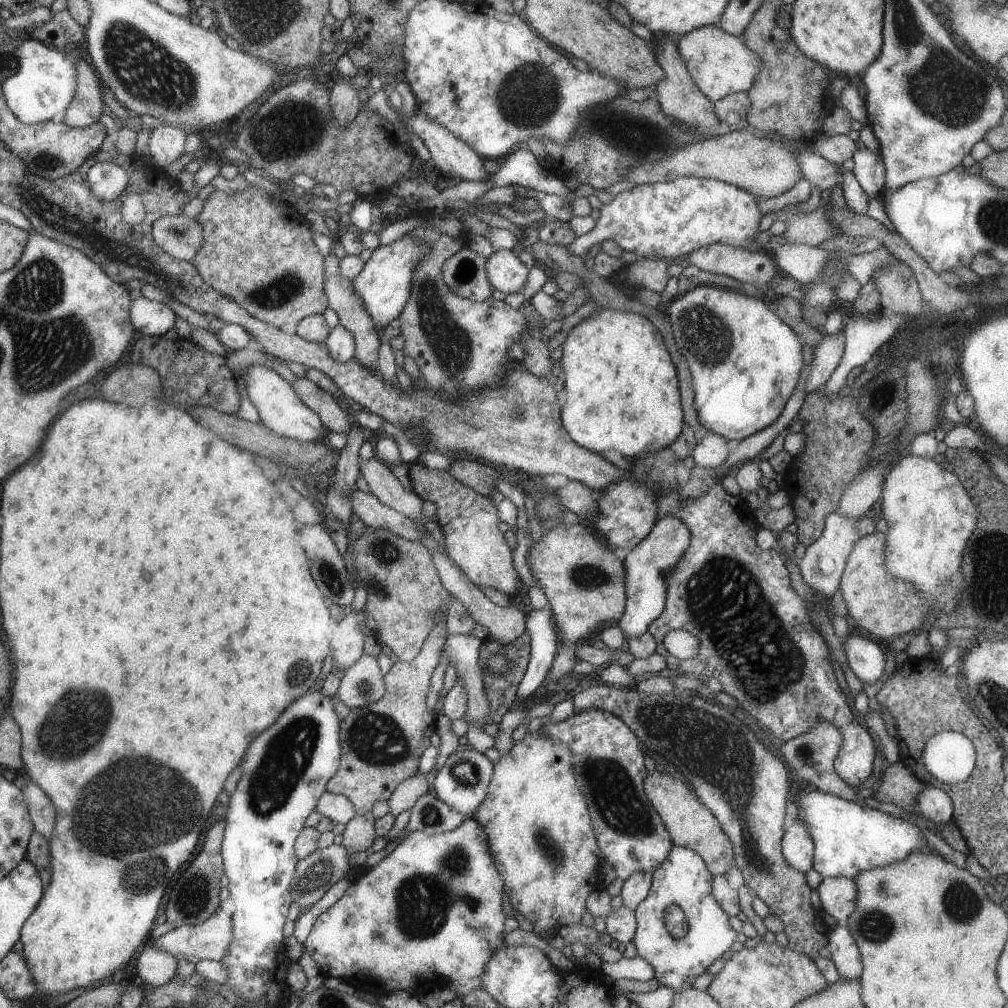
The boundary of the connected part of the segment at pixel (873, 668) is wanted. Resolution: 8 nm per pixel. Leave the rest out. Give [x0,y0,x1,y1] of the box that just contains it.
[843,632,887,683]

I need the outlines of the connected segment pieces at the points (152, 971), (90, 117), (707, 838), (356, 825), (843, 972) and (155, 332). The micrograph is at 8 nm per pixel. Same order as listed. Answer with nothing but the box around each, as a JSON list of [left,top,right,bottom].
[[135,941,177,988],[64,58,109,127],[645,770,734,876],[343,813,376,854],[829,924,863,979],[132,297,176,336]]

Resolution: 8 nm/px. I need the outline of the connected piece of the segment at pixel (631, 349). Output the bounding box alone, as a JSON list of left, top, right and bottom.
[561,306,684,460]

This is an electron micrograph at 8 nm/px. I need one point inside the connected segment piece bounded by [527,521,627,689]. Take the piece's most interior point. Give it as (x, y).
(585, 583)

